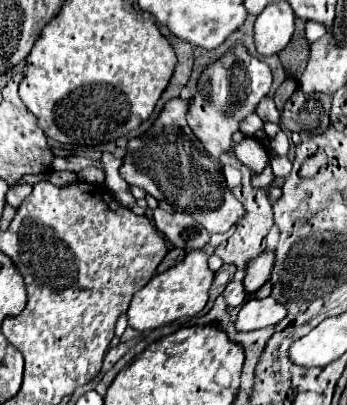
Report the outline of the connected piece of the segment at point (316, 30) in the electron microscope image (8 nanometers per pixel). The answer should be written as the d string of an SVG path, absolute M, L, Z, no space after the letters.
M310 20L310 22L306 24L306 40L308 40L308 42L316 42L316 40L322 38L324 34L326 34L326 26L324 26L324 24L314 22L314 20Z

